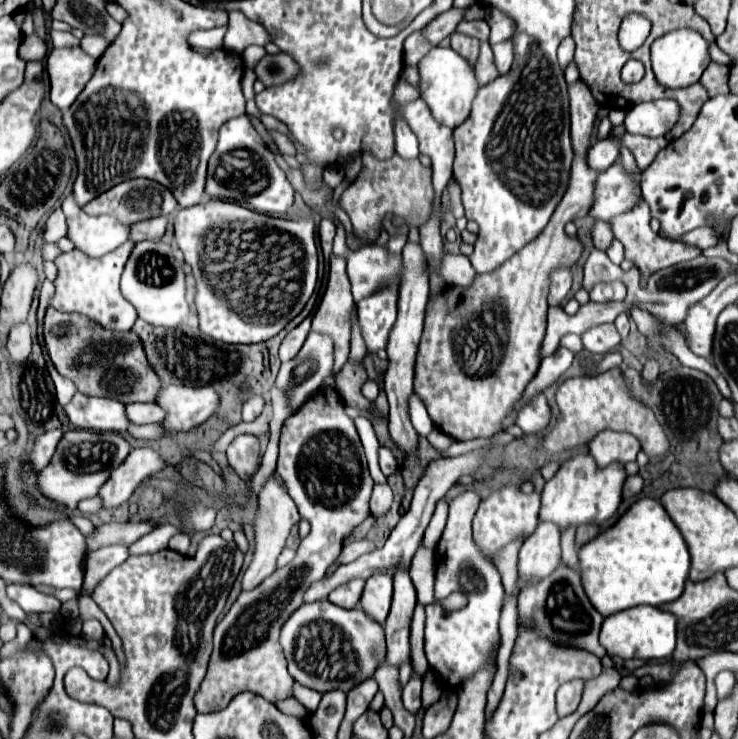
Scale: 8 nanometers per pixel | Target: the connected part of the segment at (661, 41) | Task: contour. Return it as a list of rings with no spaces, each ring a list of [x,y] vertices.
[[[682,28],[668,32],[654,40],[652,44],[652,68],[656,74],[656,80],[666,88],[686,88],[700,80],[704,68],[708,66],[708,42],[694,30]]]

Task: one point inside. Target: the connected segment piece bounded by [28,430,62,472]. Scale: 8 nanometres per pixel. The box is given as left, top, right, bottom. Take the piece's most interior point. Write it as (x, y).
(44, 445)

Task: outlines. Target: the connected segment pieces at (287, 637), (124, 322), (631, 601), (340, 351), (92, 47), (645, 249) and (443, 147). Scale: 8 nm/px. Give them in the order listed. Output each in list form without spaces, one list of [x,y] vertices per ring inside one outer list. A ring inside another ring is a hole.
[[[328,600],[302,604],[284,624],[280,644],[292,678],[322,694],[336,688],[350,692],[354,684],[372,678],[372,672],[376,672],[376,660],[384,660],[386,656],[384,628],[378,622],[366,616],[360,608],[344,610]]]
[[[126,242],[120,248],[100,256],[100,258],[88,258],[86,254],[72,250],[66,254],[60,254],[54,264],[58,268],[58,276],[54,280],[54,296],[50,304],[60,312],[78,312],[82,316],[88,316],[88,320],[94,320],[94,324],[100,324],[102,328],[108,328],[112,332],[128,332],[132,330],[138,314],[132,308],[128,300],[120,294],[120,276],[124,270],[124,264],[134,248],[134,242]]]
[[[636,500],[616,524],[578,548],[580,578],[592,606],[606,618],[640,604],[660,606],[676,600],[688,580],[690,556],[682,534],[658,500]]]
[[[342,256],[330,258],[328,286],[312,318],[312,330],[334,338],[334,374],[344,366],[350,352],[350,310],[354,306],[350,280]]]
[[[84,36],[82,38],[82,48],[92,58],[100,58],[102,52],[106,50],[106,46],[108,46],[108,42],[104,40],[104,36]]]
[[[638,200],[628,212],[620,214],[620,216],[614,216],[608,224],[612,228],[612,234],[616,240],[620,240],[626,248],[626,258],[632,260],[636,264],[636,268],[640,270],[640,284],[644,286],[646,280],[650,274],[654,274],[656,270],[660,268],[668,268],[672,266],[674,262],[684,262],[684,260],[690,260],[690,258],[696,258],[702,254],[702,250],[698,246],[690,246],[686,242],[680,242],[680,240],[666,240],[658,234],[654,234],[650,230],[650,210],[648,210],[648,204],[644,200]]]
[[[416,100],[404,106],[404,118],[418,136],[420,152],[428,154],[432,158],[432,183],[436,196],[434,206],[441,204],[442,188],[452,178],[452,166],[454,162],[454,142],[452,142],[452,130],[448,126],[438,124],[430,108],[424,100]]]

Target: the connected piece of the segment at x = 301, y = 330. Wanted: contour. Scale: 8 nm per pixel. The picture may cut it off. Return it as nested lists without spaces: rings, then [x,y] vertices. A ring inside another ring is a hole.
[[[306,318],[302,324],[298,324],[294,330],[290,330],[286,334],[286,338],[282,340],[282,346],[280,346],[280,360],[286,362],[286,360],[292,360],[296,356],[296,352],[302,348],[306,336],[310,332],[310,318]]]

